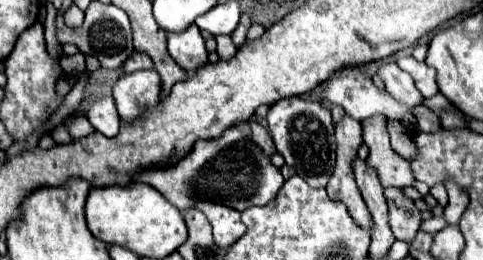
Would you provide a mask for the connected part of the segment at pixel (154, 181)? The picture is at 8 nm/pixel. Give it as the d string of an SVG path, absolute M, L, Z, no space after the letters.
M249 122L229 128L221 138L197 142L189 158L165 170L145 170L145 174L137 174L137 180L159 190L179 210L195 206L197 200L205 200L239 212L251 206L267 206L285 182L279 168L275 168L269 156L251 140Z

